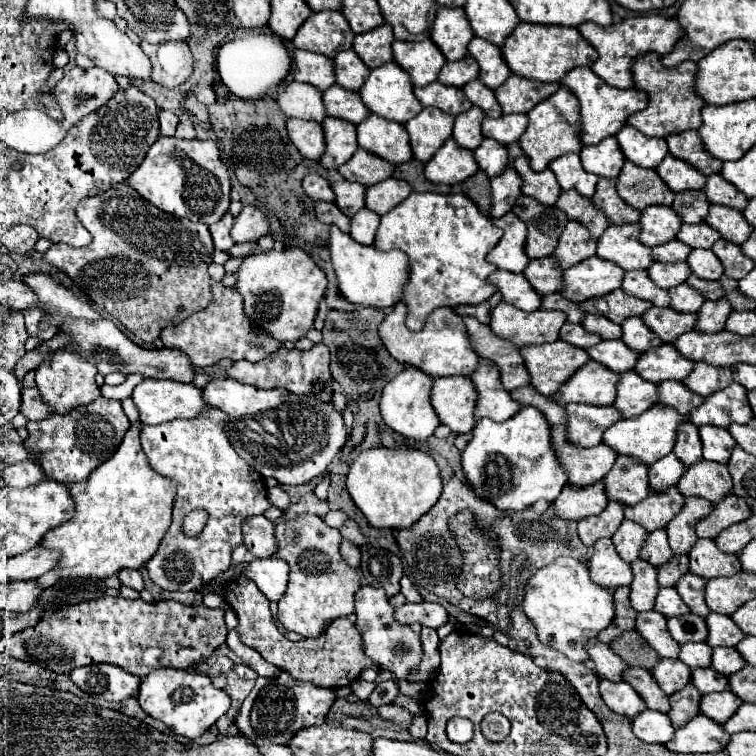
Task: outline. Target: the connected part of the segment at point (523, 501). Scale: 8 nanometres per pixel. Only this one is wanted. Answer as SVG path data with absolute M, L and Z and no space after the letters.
M521 407L503 423L479 419L469 443L461 451L463 473L473 493L501 511L523 511L541 499L555 501L567 481L557 465L557 457L553 457L549 431L545 417L533 407Z

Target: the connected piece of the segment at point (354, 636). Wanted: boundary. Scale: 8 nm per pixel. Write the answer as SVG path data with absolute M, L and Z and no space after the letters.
M239 575L221 587L225 593L225 601L229 605L233 605L233 611L237 613L237 619L239 619L237 629L241 633L243 643L247 643L249 647L259 651L265 661L291 673L295 679L313 683L317 687L337 689L337 687L351 685L355 679L359 679L363 669L367 669L367 667L377 669L377 665L369 657L365 657L363 639L355 625L355 619L357 619L355 615L333 621L333 625L329 625L329 629L325 633L321 633L321 637L317 637L317 639L303 639L299 643L293 643L277 631L275 623L271 621L269 599L257 589L255 583L251 583L249 579Z

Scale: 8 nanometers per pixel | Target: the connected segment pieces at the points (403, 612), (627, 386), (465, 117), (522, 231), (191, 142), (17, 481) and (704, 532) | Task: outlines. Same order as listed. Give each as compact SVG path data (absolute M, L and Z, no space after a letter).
M405 603L401 607L395 609L395 621L401 625L411 625L411 623L419 623L423 627L431 627L431 629L439 629L441 625L445 625L449 621L447 611L439 605L439 603Z
M625 371L617 381L617 399L613 407L625 417L637 417L649 407L653 407L653 397L657 397L657 385L649 385L649 381L641 381L637 373Z
M471 107L469 111L455 117L453 139L457 141L459 147L469 149L469 151L477 149L477 145L483 141L483 135L481 135L483 117L485 117L485 113L477 107Z
M507 213L501 219L493 219L493 225L503 229L503 237L487 253L487 261L493 263L497 269L521 273L521 269L525 269L525 265L529 263L529 257L523 251L525 237L527 237L525 223L517 219L513 213Z
M159 137L151 145L143 163L129 175L127 181L151 205L155 205L161 211L171 213L175 217L187 217L189 221L199 221L199 223L205 223L205 225L213 225L229 209L229 173L227 173L227 167L223 165L223 161L219 157L219 149L217 149L215 141Z
M19 461L13 465L7 465L3 471L3 477L11 487L29 487L45 479L45 473L41 473L41 467L37 467L35 461Z
M729 493L725 499L721 499L719 503L713 505L711 513L707 517L703 517L695 531L697 531L697 537L709 537L709 539L715 539L725 527L737 523L737 521L743 521L751 515L751 509L745 505L745 501L741 501L737 495Z

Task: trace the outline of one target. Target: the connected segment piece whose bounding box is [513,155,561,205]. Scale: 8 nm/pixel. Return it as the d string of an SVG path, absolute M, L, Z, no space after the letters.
M525 155L517 157L513 167L523 179L523 185L521 185L523 195L533 197L541 205L553 205L557 201L557 197L561 193L561 187L559 187L559 183L557 183L557 179L555 179L551 169L545 169L541 173L531 171L529 157L525 157Z

